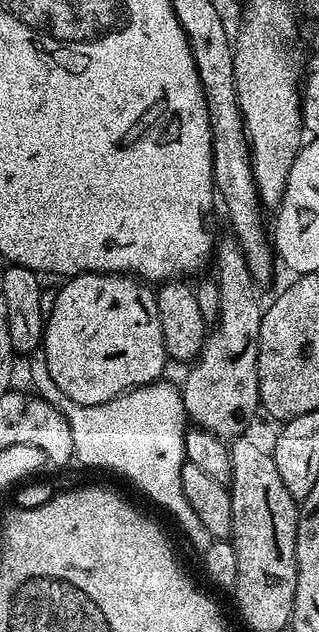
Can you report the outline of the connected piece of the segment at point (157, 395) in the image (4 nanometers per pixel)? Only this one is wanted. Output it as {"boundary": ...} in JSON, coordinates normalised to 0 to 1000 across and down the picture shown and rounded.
{"boundary":[[[505,598],[480,608],[414,614],[307,642],[257,642],[226,633],[201,633],[194,650],[213,663],[219,687],[232,687],[226,718],[235,733],[266,734],[276,741],[354,741],[370,752],[429,766],[483,796],[505,797],[520,809],[552,815],[592,858],[618,867],[618,875],[636,877],[665,862],[671,851],[658,839],[621,826],[621,813],[596,807],[596,794],[583,794],[577,786],[577,633],[564,628],[564,614],[520,603]]]}

